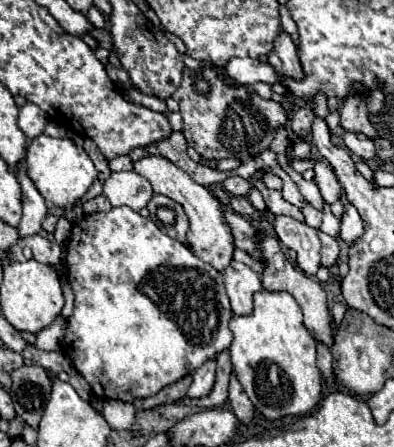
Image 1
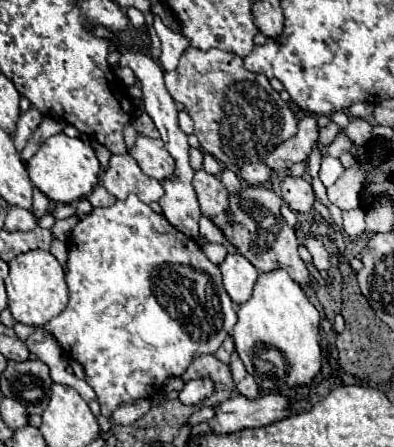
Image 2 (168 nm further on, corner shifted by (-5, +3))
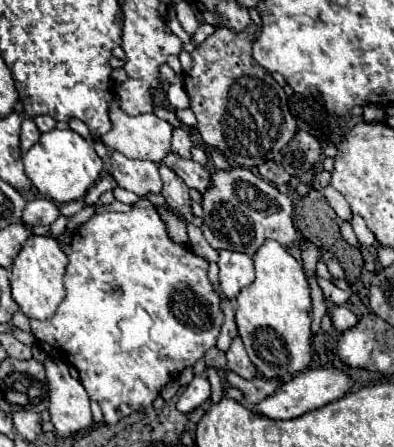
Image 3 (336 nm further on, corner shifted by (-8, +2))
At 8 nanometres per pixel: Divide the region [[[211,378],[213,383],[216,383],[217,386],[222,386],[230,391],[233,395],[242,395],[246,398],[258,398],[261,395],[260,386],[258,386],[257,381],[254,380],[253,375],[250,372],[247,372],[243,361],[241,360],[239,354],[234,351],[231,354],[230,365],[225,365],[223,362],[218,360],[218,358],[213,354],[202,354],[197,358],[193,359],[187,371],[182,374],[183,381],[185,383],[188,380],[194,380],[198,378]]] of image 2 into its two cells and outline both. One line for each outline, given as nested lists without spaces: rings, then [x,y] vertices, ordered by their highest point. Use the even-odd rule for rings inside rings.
[[[234,351],[230,358],[230,372],[238,393],[246,398],[258,398],[261,395],[260,386],[253,375],[247,372],[239,354]]]
[[[202,354],[193,359],[187,371],[182,374],[183,381],[185,383],[188,380],[194,380],[198,378],[211,378],[213,383],[217,386],[222,386],[230,391],[233,395],[238,395],[238,390],[234,385],[233,377],[230,372],[230,367],[223,364],[213,354]]]

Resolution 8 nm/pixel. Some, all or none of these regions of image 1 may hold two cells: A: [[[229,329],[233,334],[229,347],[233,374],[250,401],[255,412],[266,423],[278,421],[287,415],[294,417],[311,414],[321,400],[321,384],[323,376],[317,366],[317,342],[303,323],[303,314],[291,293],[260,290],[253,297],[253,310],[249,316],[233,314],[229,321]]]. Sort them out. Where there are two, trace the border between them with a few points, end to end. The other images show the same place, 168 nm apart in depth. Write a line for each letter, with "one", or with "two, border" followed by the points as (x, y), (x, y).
A: one

